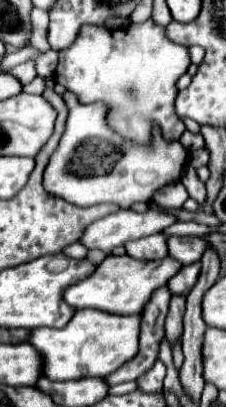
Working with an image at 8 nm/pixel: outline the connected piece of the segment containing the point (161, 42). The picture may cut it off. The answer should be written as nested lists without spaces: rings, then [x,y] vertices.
[[[151,19],[115,31],[87,25],[71,47],[59,51],[55,81],[73,91],[81,103],[105,101],[111,107],[109,121],[123,137],[145,143],[149,141],[151,125],[157,123],[165,139],[179,139],[185,125],[175,113],[175,83],[187,73],[189,65],[189,49],[171,43],[165,37],[165,29]]]

